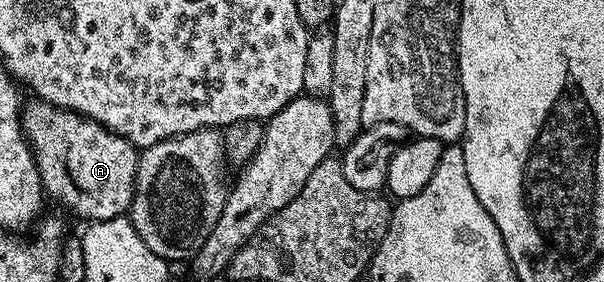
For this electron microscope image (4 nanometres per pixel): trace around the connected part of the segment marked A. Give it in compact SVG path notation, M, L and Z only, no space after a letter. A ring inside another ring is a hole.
M30 98L21 109L22 132L34 151L34 161L40 162L38 173L47 197L59 200L66 208L71 208L86 222L95 220L111 220L117 216L126 216L130 211L130 203L134 197L134 183L138 169L139 149L134 143L112 130L108 130L100 122L78 112L70 112L66 108L57 108L47 100Z

